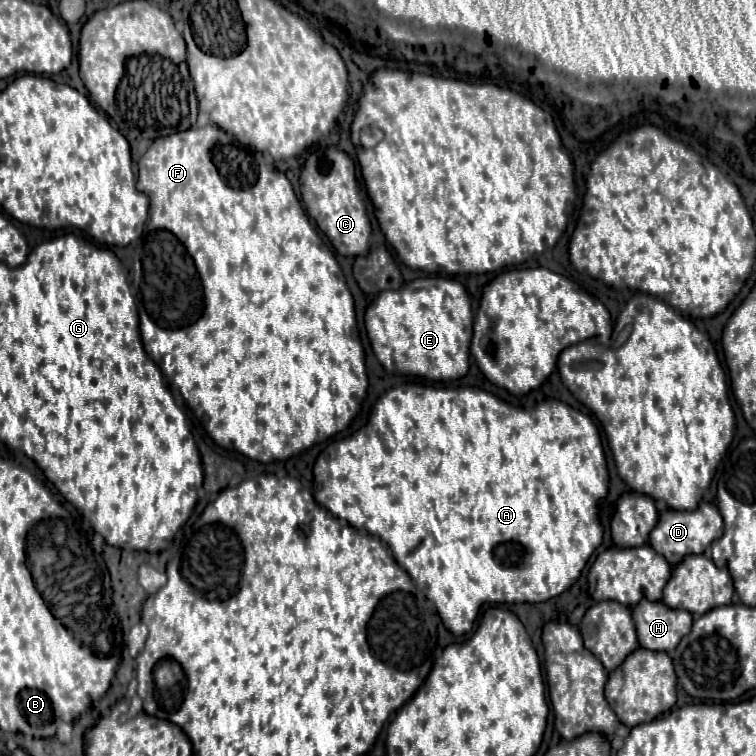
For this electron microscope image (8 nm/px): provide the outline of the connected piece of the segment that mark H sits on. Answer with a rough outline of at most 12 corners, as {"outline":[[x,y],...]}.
{"outline":[[662,601],[632,609],[638,643],[670,653],[694,617]]}

